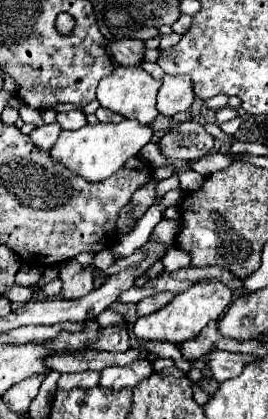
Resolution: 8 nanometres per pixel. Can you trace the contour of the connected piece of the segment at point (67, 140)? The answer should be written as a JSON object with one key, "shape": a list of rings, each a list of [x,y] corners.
{"shape":[[[121,121],[121,123],[95,123],[85,125],[77,131],[63,131],[57,139],[57,145],[51,149],[51,157],[61,161],[87,181],[103,181],[113,175],[129,157],[135,157],[143,145],[147,145],[153,137],[153,129],[149,125],[141,125],[139,121]]]}

